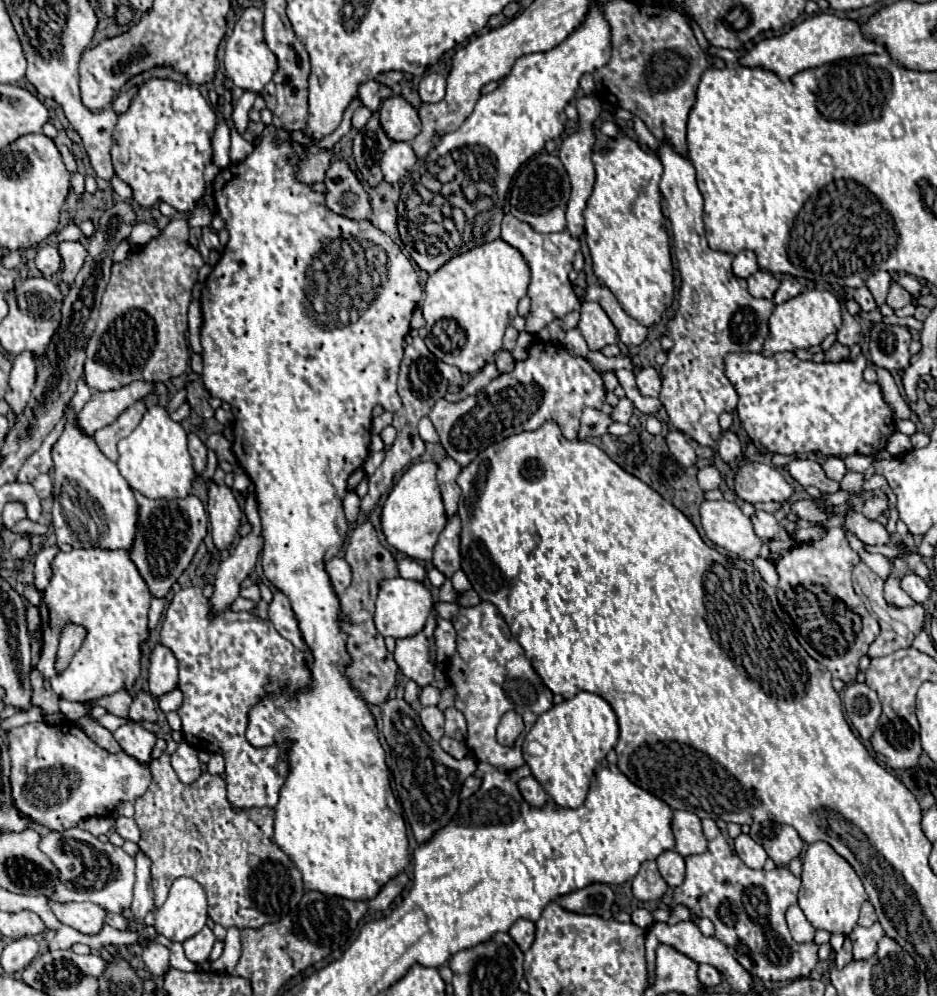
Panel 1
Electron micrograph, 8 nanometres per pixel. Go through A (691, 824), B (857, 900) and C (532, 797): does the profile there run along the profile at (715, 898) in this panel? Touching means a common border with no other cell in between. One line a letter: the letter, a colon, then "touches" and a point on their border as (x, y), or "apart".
A: touches (706, 840)
B: touches (798, 890)
C: apart

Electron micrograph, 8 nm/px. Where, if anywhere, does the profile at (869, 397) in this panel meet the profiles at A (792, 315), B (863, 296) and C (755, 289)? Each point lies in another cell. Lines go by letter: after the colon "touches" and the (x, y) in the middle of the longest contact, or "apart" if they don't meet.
A: touches (776, 353)
B: apart
C: apart

